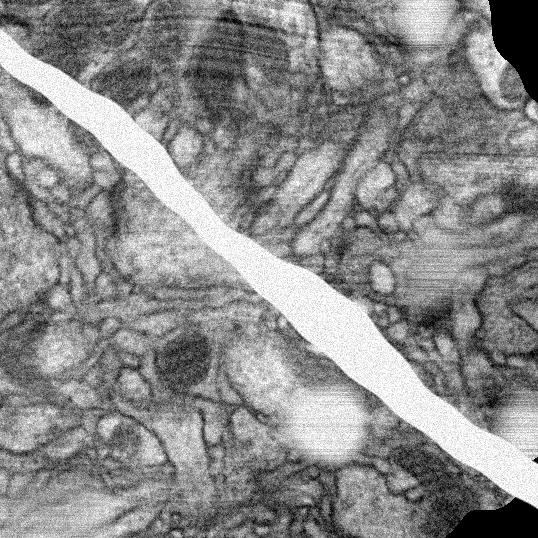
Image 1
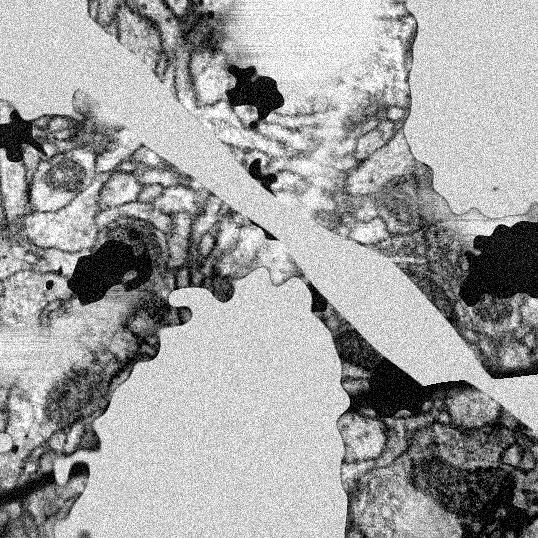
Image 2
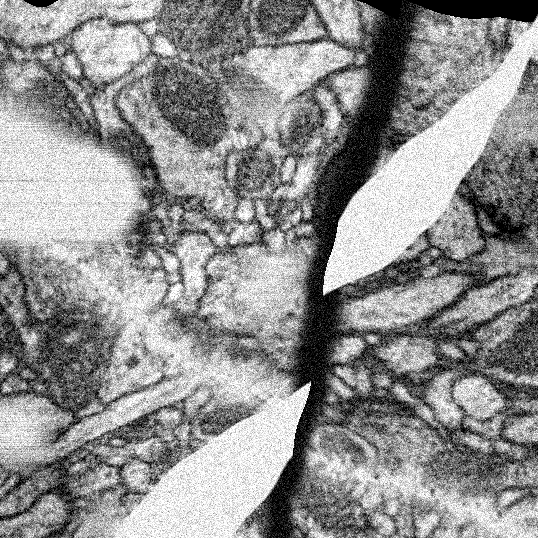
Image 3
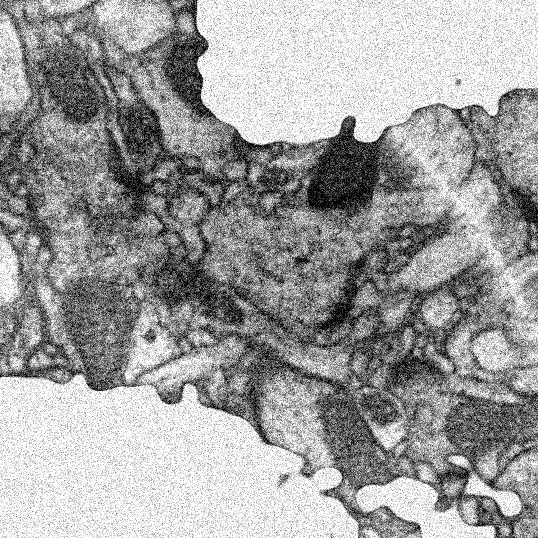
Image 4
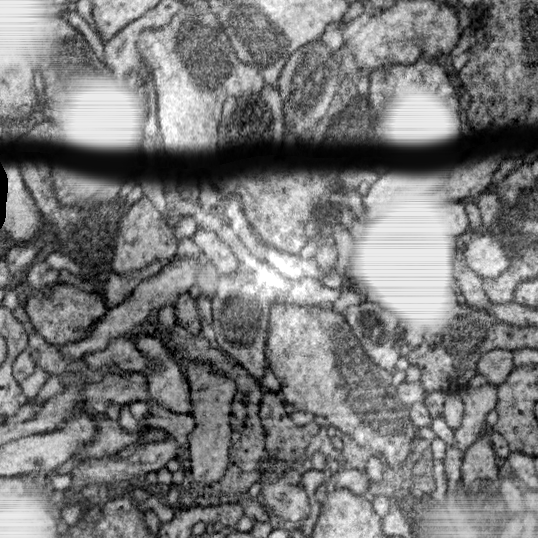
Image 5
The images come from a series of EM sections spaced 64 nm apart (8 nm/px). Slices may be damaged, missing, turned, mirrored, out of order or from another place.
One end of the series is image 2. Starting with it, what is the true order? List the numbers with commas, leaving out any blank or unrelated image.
2, 1, 5, 3, 4

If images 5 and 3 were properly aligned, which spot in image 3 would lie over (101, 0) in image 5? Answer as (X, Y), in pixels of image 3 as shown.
(83, 56)

